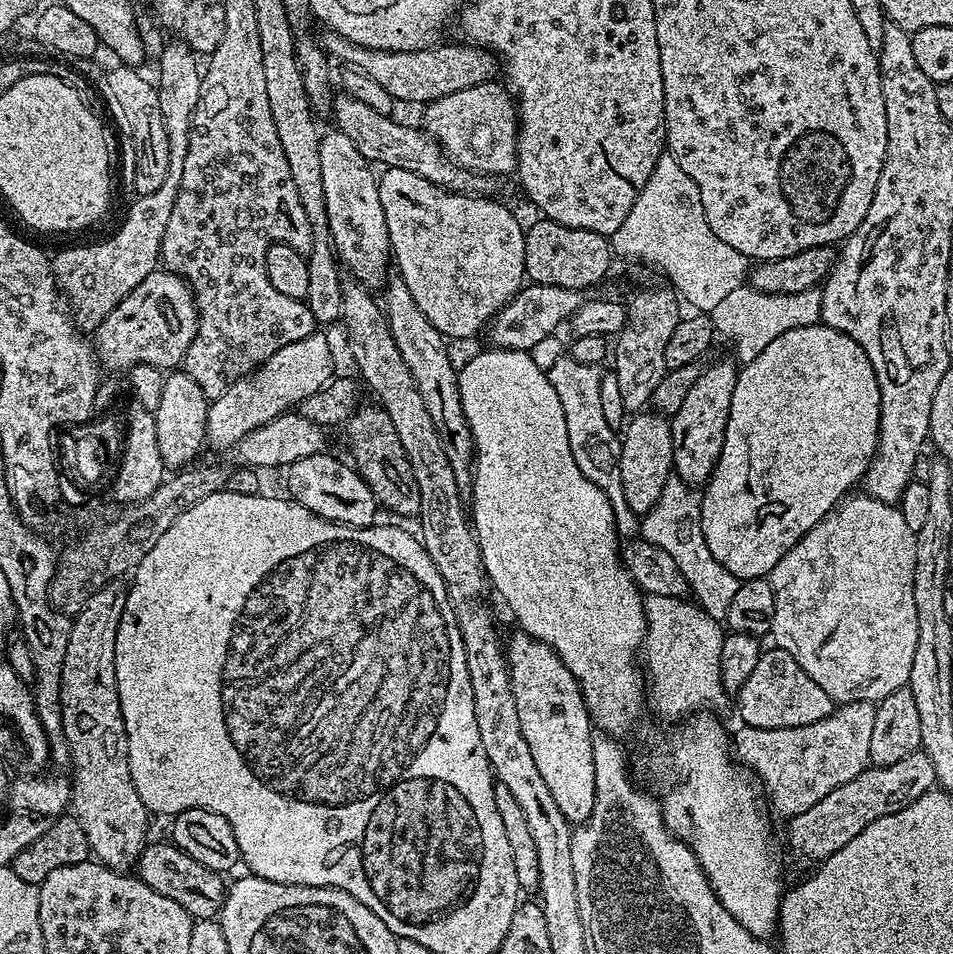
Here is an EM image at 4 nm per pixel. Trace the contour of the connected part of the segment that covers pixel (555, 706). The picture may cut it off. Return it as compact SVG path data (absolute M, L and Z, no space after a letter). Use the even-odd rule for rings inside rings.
M519 630L513 632L513 636L510 637L509 640L508 638L506 640L506 659L510 669L508 677L512 683L514 702L518 706L518 726L522 726L522 738L526 738L526 746L530 746L530 755L534 758L534 766L538 766L538 770L542 774L542 779L546 782L547 788L550 789L550 795L554 797L554 802L558 805L558 810L562 810L562 814L568 820L569 824L579 826L584 823L586 818L590 818L590 810L594 810L594 754L592 753L594 725L592 718L588 714L588 707L584 701L584 695L578 686L578 682L574 678L574 674L570 674L570 670L566 670L562 658L558 658L556 651L530 634Z

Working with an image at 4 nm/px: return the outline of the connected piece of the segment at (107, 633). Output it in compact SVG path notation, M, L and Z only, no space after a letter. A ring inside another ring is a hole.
M119 579L110 581L110 583L102 586L101 590L98 590L97 593L92 594L87 599L82 611L76 617L73 617L69 645L66 646L66 659L63 662L63 674L60 675L60 707L63 718L63 732L65 745L69 751L70 766L74 768L70 806L73 815L76 816L79 825L82 826L82 830L86 833L89 851L93 854L93 857L108 868L123 873L131 871L135 867L137 858L140 857L142 849L148 842L146 834L148 832L148 819L150 819L148 808L142 802L142 798L139 797L138 790L135 790L133 778L130 776L128 735L126 734L125 722L121 714L121 702L117 692L117 668L114 666L114 648L117 646L117 630L118 626L121 625L122 614L125 612L127 597L127 583L123 579Z

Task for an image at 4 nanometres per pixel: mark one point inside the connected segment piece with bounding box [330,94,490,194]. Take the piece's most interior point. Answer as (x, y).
(381, 139)

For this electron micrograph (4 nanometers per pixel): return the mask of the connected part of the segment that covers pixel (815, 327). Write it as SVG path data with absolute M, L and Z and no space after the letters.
M824 323L802 326L798 330L786 330L758 358L747 361L737 371L734 398L730 398L730 418L726 422L726 438L722 442L722 454L718 454L718 462L714 466L712 476L703 485L700 497L702 510L702 534L706 534L706 546L710 554L730 574L734 574L740 581L759 580L767 577L778 566L778 562L797 542L814 527L818 521L824 519L853 491L852 487L859 485L864 478L864 472L876 452L876 443L880 433L880 391L878 378L874 374L874 366L870 366L870 358L866 358L866 350L854 342L846 334L833 328L827 328Z

